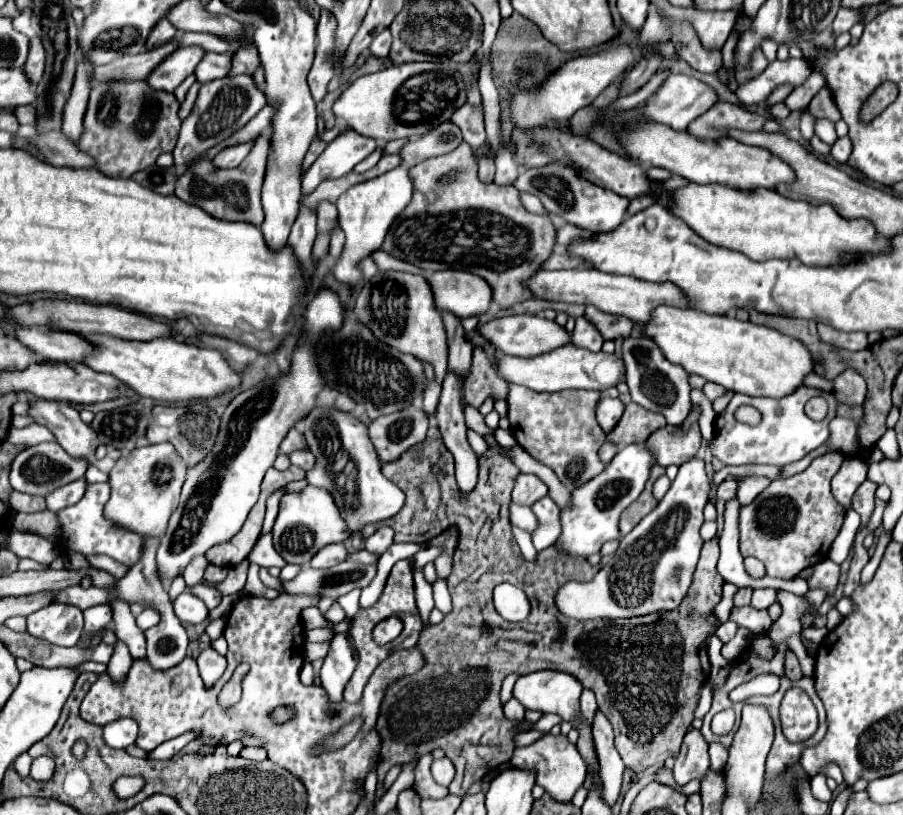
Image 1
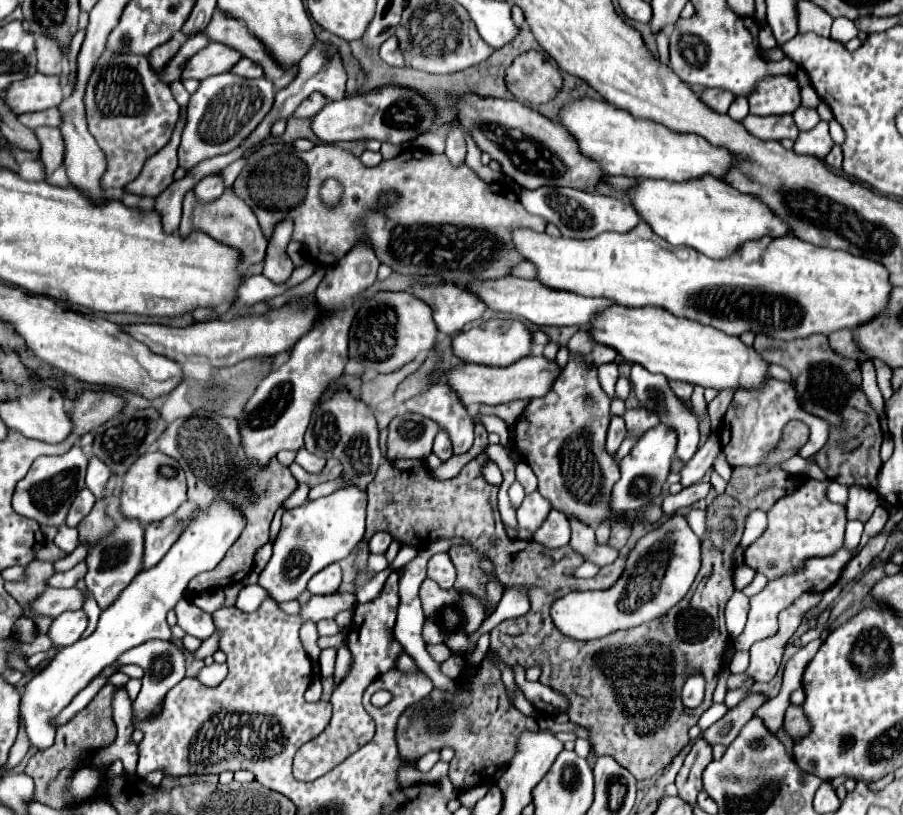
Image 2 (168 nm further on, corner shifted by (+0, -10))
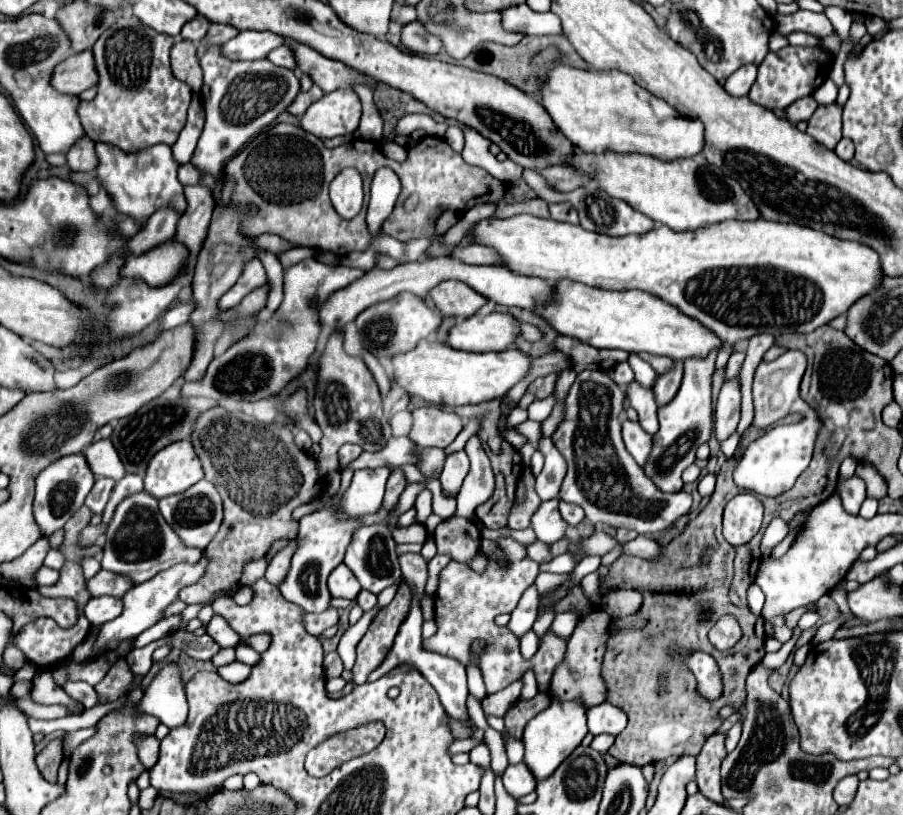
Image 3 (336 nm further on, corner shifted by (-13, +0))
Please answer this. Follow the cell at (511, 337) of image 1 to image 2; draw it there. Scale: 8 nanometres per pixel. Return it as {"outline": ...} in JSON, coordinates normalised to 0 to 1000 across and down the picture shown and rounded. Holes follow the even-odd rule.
{"outline":[[[543,391],[523,399],[518,406],[509,406],[501,416],[503,436],[509,438],[516,445],[534,445],[534,448],[567,448],[578,438],[585,438],[589,433],[589,409],[587,404],[574,394],[574,391]]]}

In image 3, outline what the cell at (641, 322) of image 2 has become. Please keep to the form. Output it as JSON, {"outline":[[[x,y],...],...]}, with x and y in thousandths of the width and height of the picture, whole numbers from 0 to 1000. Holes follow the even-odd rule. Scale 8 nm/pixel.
{"outline":[[[615,345],[610,347],[612,362],[606,372],[590,379],[604,396],[608,396],[619,411],[635,413],[643,421],[657,423],[661,428],[690,428],[697,433],[723,433],[743,440],[779,438],[785,428],[798,428],[798,416],[783,406],[774,394],[759,389],[748,374],[710,357],[670,357],[657,355],[637,345]]]}

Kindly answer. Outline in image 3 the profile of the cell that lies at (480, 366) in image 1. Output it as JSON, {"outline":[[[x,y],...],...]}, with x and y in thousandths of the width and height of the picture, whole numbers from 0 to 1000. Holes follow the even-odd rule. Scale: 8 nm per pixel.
{"outline":[[[608,458],[608,460],[604,460],[604,463],[599,463],[599,465],[592,465],[588,472],[586,472],[586,480],[595,487],[595,490],[604,490],[604,487],[608,487],[610,482],[612,482],[612,477],[615,477],[615,470],[617,470],[617,458]]]}

